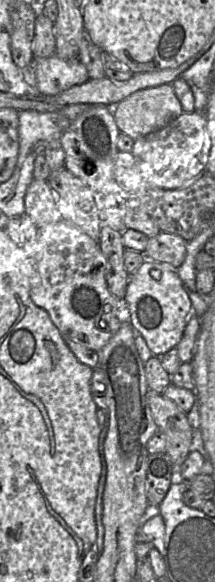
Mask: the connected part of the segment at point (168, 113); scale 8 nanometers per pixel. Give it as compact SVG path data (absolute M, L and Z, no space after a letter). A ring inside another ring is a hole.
M171 84L136 91L113 110L120 132L135 141L165 127L184 113Z

